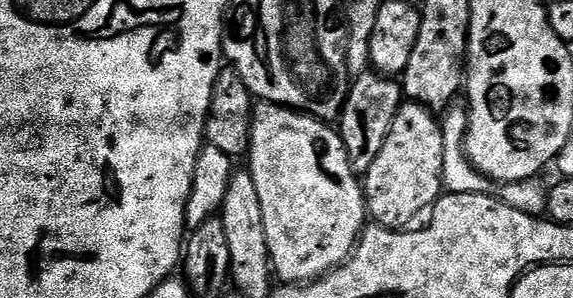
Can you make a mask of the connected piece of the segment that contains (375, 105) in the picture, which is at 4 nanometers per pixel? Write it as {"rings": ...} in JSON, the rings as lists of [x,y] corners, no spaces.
{"rings":[[[367,72],[357,75],[351,81],[340,115],[340,133],[355,174],[366,175],[368,168],[372,168],[372,163],[376,161],[376,156],[380,156],[380,148],[384,148],[384,140],[388,140],[392,120],[396,120],[396,112],[402,107],[403,101],[402,83],[393,77]]]}

